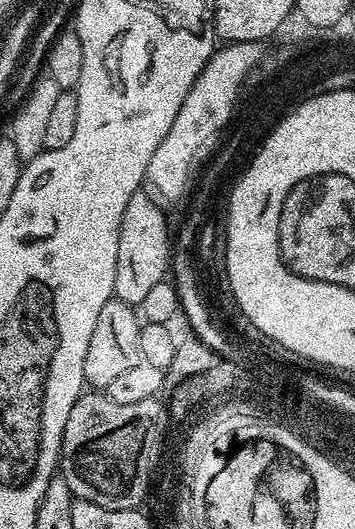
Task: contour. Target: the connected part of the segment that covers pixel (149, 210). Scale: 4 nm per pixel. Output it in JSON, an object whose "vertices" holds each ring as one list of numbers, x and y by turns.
{"vertices":[[138,192,130,196,126,212,122,212,122,224,118,232,114,294,119,301,133,308,139,307,140,302,146,300,146,295,150,288,154,288,154,284,165,281,170,270,170,234,168,238,168,222,164,219,163,210,165,207,151,193,144,193]]}

